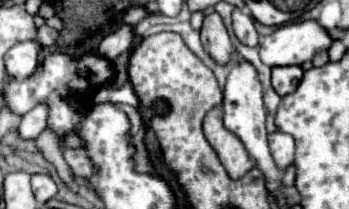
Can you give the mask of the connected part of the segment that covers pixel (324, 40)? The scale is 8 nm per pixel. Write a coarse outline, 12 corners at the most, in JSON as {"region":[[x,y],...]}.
{"region":[[315,19],[287,23],[265,37],[269,67],[303,65],[333,39]]}

